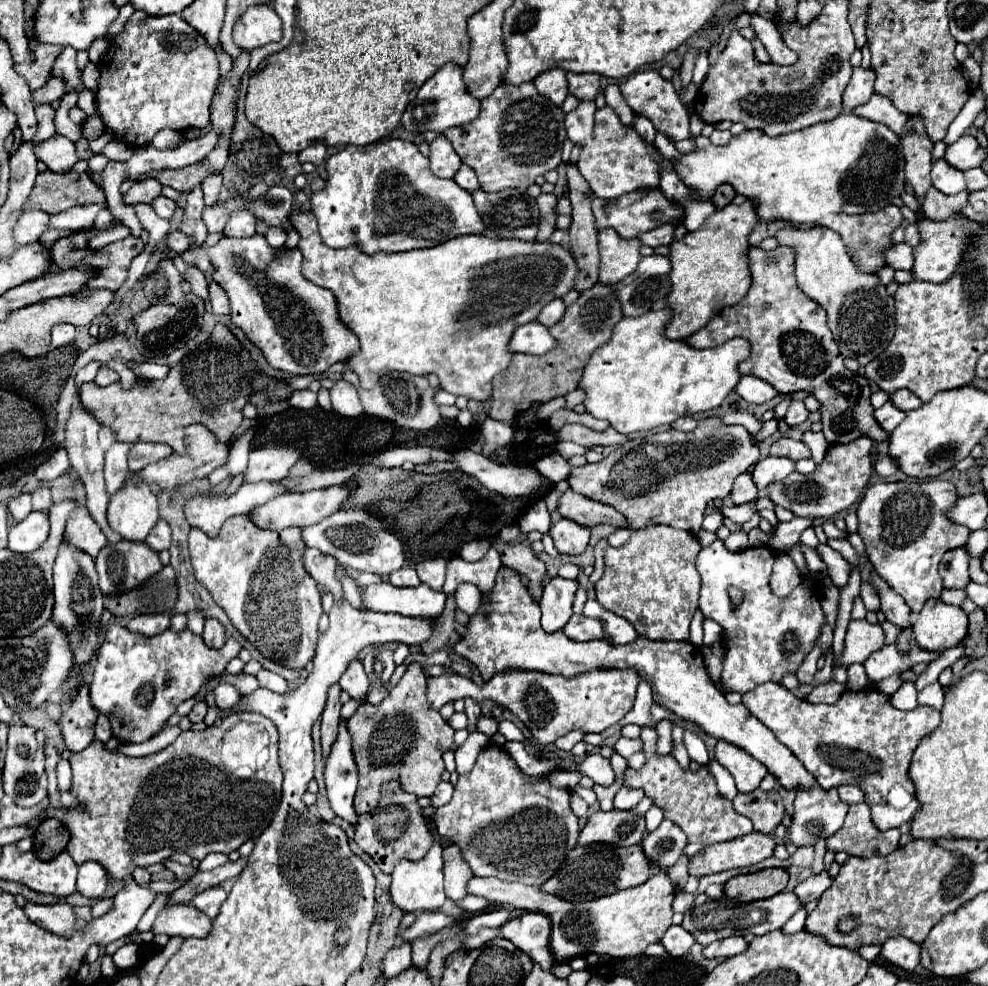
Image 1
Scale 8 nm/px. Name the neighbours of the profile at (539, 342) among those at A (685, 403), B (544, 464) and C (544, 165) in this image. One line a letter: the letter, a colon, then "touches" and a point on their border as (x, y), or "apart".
A: apart
B: apart
C: apart

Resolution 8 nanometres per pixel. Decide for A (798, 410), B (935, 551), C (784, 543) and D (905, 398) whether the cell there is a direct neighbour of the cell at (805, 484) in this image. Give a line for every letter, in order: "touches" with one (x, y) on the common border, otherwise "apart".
A: apart
B: touches (863, 492)
C: touches (805, 516)
D: apart

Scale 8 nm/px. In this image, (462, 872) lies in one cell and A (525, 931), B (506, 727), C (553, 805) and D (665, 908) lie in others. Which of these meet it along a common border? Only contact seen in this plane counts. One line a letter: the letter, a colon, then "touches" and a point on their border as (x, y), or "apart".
A: apart
B: apart
C: touches (461, 856)
D: touches (467, 884)

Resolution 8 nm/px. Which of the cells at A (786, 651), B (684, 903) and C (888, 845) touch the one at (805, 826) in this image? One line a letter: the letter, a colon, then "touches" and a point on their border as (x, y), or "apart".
A: apart
B: apart
C: touches (842, 825)

